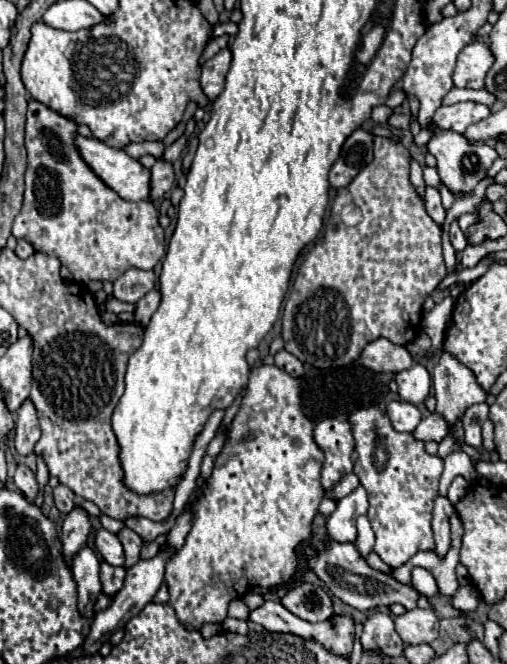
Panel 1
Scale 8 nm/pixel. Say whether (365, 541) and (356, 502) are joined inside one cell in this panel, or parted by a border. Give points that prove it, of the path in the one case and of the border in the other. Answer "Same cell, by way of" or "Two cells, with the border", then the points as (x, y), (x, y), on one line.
Two cells, with the border (354, 543), (357, 538), (357, 519), (361, 516), (366, 516)

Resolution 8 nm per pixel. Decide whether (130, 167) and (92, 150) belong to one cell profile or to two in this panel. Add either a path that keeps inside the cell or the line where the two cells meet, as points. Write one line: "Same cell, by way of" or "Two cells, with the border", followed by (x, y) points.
Same cell, by way of (128, 169), (119, 164)

